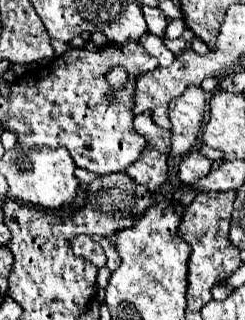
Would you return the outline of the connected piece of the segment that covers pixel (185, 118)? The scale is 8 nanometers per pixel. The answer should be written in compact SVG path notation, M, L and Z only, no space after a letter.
M186 87L184 95L172 99L168 107L171 122L170 157L186 155L202 127L204 121L204 91L200 87Z

